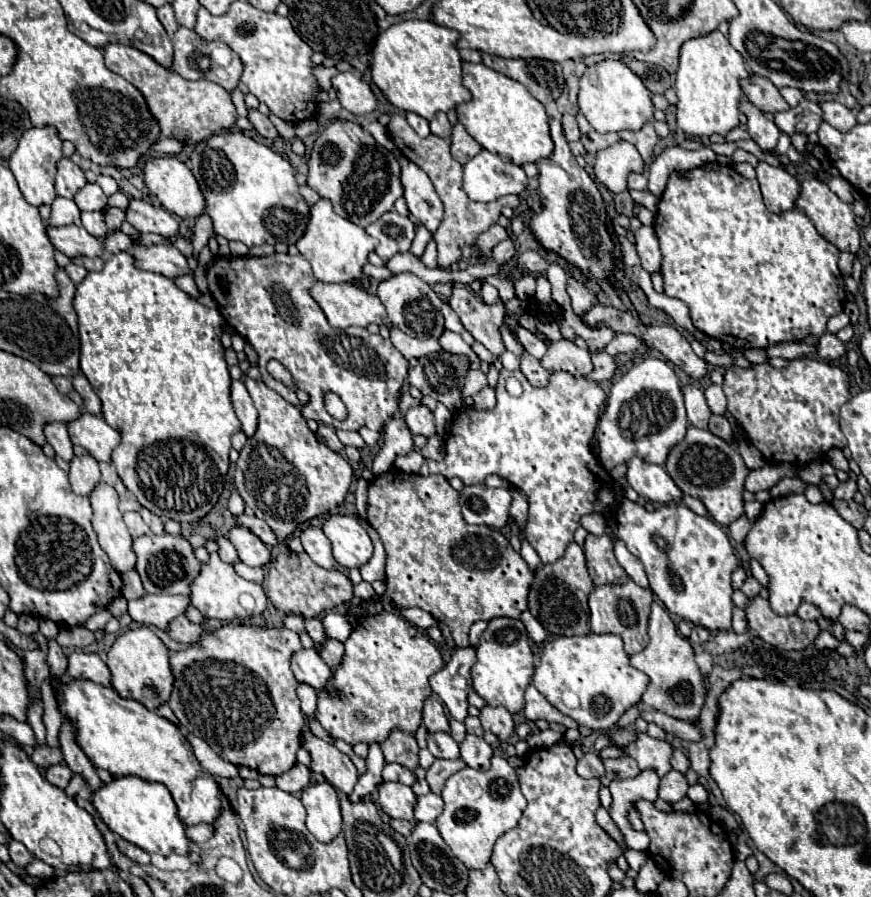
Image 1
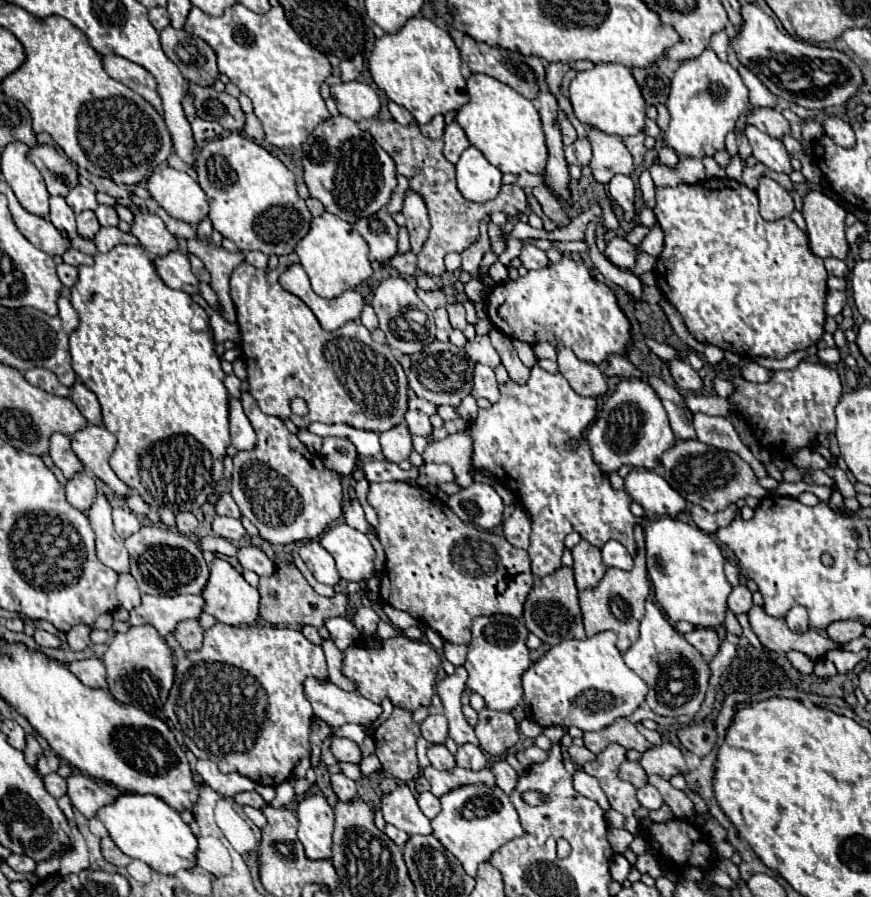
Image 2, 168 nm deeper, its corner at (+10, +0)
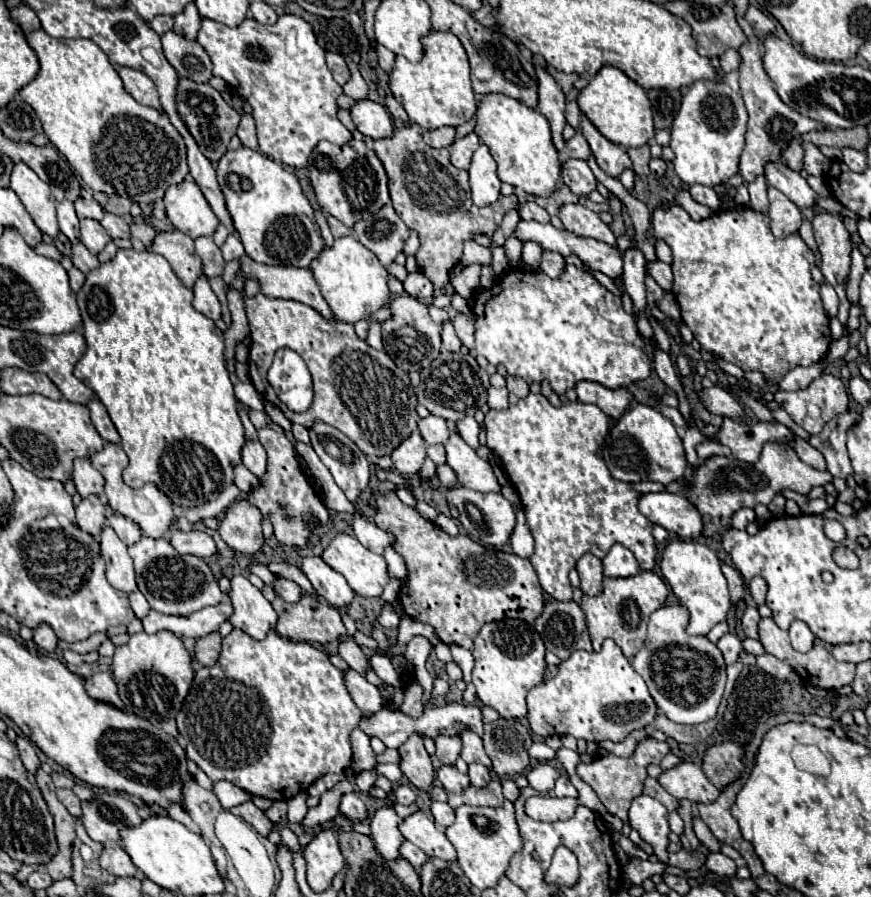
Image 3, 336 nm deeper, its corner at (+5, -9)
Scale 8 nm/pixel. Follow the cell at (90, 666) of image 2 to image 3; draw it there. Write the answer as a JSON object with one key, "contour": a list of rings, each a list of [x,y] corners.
{"contour":[[[98,672],[90,678],[84,680],[86,682],[86,692],[98,700],[98,702],[108,702],[116,708],[122,708],[122,700],[118,696],[118,690],[116,690],[116,684],[112,680],[112,672]]]}

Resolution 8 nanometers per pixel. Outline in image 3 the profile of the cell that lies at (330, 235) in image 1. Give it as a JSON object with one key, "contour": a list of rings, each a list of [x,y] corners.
{"contour":[[[352,234],[336,238],[332,246],[322,248],[322,252],[312,260],[310,270],[336,320],[354,324],[362,318],[368,318],[374,310],[388,302],[388,270],[378,262],[374,252],[362,246]]]}

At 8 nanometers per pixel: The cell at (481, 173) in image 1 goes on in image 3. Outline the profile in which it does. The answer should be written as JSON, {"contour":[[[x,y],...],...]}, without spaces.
{"contour":[[[480,144],[480,148],[474,152],[468,174],[470,174],[472,202],[476,206],[494,204],[500,198],[500,184],[502,182],[496,176],[496,162],[484,144]]]}

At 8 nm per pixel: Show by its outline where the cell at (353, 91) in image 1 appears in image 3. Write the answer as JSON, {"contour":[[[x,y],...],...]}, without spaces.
{"contour":[[[356,100],[350,114],[352,114],[352,120],[354,120],[358,132],[364,134],[364,136],[370,136],[370,138],[378,140],[378,138],[388,138],[394,132],[390,114],[378,102]]]}

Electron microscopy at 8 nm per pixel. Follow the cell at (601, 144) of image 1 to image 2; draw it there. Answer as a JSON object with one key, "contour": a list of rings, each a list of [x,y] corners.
{"contour":[[[577,139],[573,145],[565,147],[565,157],[569,165],[589,165],[591,161],[591,145],[587,139]]]}

